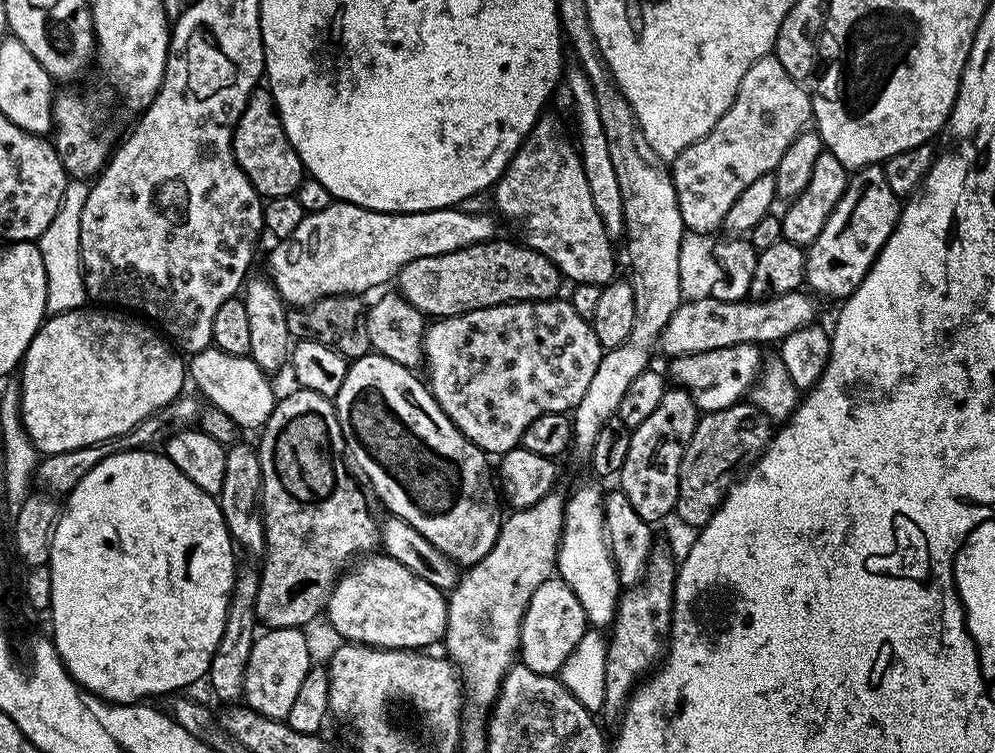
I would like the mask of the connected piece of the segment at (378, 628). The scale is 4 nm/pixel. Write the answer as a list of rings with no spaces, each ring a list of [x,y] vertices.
[[[368,554],[359,561],[360,565],[351,572],[345,571],[337,579],[326,605],[326,617],[332,628],[345,641],[371,644],[374,648],[427,649],[427,644],[443,641],[448,621],[448,601],[445,593],[430,582],[418,578],[409,568],[402,566],[386,554]]]

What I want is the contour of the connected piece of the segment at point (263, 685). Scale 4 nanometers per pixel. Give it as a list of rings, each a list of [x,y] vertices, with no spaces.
[[[273,628],[257,635],[246,666],[243,699],[258,714],[266,714],[275,720],[284,720],[290,714],[290,705],[302,687],[302,678],[306,678],[314,666],[304,634],[298,628]]]

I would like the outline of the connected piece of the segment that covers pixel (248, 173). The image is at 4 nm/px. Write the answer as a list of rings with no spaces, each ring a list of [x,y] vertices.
[[[257,86],[250,94],[236,127],[232,130],[232,158],[237,168],[244,171],[244,176],[261,197],[290,196],[299,193],[301,184],[306,179],[304,165],[292,149],[288,133],[280,120],[280,111],[276,109],[276,100],[272,89]]]

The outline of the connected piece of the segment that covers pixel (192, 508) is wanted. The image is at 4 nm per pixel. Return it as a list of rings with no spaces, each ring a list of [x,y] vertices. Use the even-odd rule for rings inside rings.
[[[128,450],[128,451],[132,451],[132,452],[116,452],[116,453],[114,453],[114,454],[113,454],[113,456],[112,456],[112,453],[111,453],[111,454],[108,454],[108,455],[105,455],[105,458],[104,458],[104,460],[103,460],[103,461],[102,461],[102,462],[98,462],[98,466],[94,466],[94,470],[90,470],[90,471],[89,471],[89,472],[87,472],[87,473],[86,473],[86,474],[85,474],[85,475],[84,475],[84,477],[82,477],[82,479],[80,479],[80,480],[79,480],[79,481],[78,481],[78,483],[77,483],[77,484],[76,484],[76,485],[75,485],[75,486],[73,486],[73,487],[72,487],[72,491],[71,491],[71,492],[69,492],[69,493],[67,493],[67,496],[66,496],[66,500],[68,500],[68,505],[66,505],[66,506],[65,506],[65,508],[64,508],[64,505],[63,505],[63,508],[62,508],[62,511],[61,511],[61,512],[60,512],[60,513],[59,513],[59,516],[58,516],[58,519],[57,519],[57,521],[56,521],[56,526],[55,526],[55,528],[53,528],[53,530],[52,530],[52,551],[51,551],[51,553],[50,553],[50,567],[51,567],[51,569],[52,569],[52,607],[51,607],[51,609],[50,609],[50,617],[51,617],[51,616],[52,616],[52,633],[50,633],[50,639],[51,639],[51,641],[52,641],[52,643],[53,643],[53,644],[55,644],[55,645],[56,645],[56,649],[57,649],[57,650],[58,650],[58,654],[59,654],[59,655],[60,655],[60,657],[61,657],[61,658],[62,658],[62,662],[63,662],[63,663],[64,663],[64,665],[65,665],[65,666],[66,666],[66,670],[67,670],[67,671],[68,671],[68,672],[69,672],[69,673],[70,673],[70,674],[71,674],[71,675],[72,675],[72,679],[73,679],[73,680],[75,680],[75,681],[76,681],[76,683],[77,683],[77,684],[79,684],[79,685],[80,685],[80,687],[81,687],[81,688],[83,688],[83,689],[84,689],[84,691],[85,691],[85,692],[92,692],[92,693],[93,693],[93,694],[94,694],[94,695],[95,695],[95,696],[100,696],[100,697],[101,697],[101,698],[102,698],[102,699],[104,699],[104,700],[106,700],[106,701],[108,701],[108,703],[109,703],[109,704],[135,704],[135,703],[137,703],[137,702],[140,702],[140,701],[143,701],[143,700],[144,700],[144,699],[145,699],[145,698],[152,698],[152,697],[148,697],[148,696],[164,696],[164,695],[166,695],[166,694],[167,694],[167,692],[172,692],[172,693],[171,693],[171,694],[176,694],[176,693],[179,693],[179,692],[180,692],[180,691],[181,691],[181,690],[188,690],[188,689],[184,689],[184,688],[188,688],[188,687],[190,687],[190,686],[191,686],[191,684],[192,684],[192,683],[194,683],[194,682],[195,682],[195,680],[200,680],[200,681],[203,681],[203,680],[204,680],[204,679],[205,679],[205,677],[207,677],[207,675],[208,675],[208,667],[209,667],[209,666],[210,666],[210,662],[211,662],[211,661],[212,661],[212,651],[213,651],[213,650],[215,650],[215,649],[216,649],[216,647],[217,647],[217,646],[218,646],[218,642],[219,642],[219,641],[220,641],[220,639],[221,639],[221,638],[222,638],[222,630],[223,630],[223,629],[224,629],[224,627],[225,627],[225,626],[226,626],[226,610],[227,610],[227,609],[228,609],[228,603],[229,603],[229,602],[230,602],[230,598],[231,598],[231,597],[232,597],[232,593],[233,593],[233,591],[234,591],[234,589],[235,589],[235,587],[236,587],[236,577],[237,577],[237,575],[238,575],[238,567],[237,567],[237,568],[236,568],[236,556],[235,556],[235,554],[234,554],[234,553],[232,553],[232,547],[234,547],[234,541],[233,541],[233,538],[232,538],[232,536],[231,536],[231,534],[230,534],[230,533],[229,533],[229,532],[228,532],[228,527],[227,527],[227,526],[226,526],[226,522],[225,522],[225,521],[224,521],[224,515],[223,515],[223,514],[222,514],[222,510],[221,510],[221,509],[220,509],[220,502],[219,502],[219,499],[217,499],[217,497],[216,497],[216,496],[215,496],[215,495],[213,495],[213,493],[211,493],[211,492],[202,492],[202,491],[197,491],[197,492],[196,492],[196,493],[195,493],[195,495],[196,495],[196,504],[192,504],[192,496],[191,496],[191,492],[194,492],[194,485],[192,485],[192,484],[191,484],[191,483],[190,483],[190,481],[188,481],[188,480],[187,480],[187,478],[185,478],[185,477],[184,477],[184,475],[183,475],[183,474],[182,474],[182,470],[178,470],[178,466],[174,466],[174,462],[170,462],[170,461],[169,461],[169,460],[168,460],[168,458],[167,458],[167,455],[164,455],[164,454],[161,454],[161,453],[160,453],[160,456],[159,456],[159,454],[158,454],[158,453],[156,453],[156,452],[152,452],[152,451],[156,451],[156,450]]]

